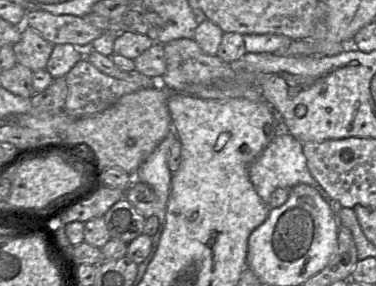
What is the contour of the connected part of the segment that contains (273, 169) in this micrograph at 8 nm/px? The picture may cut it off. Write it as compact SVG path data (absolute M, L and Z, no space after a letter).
M283 128L250 165L249 178L255 191L266 204L269 203L271 194L277 188L291 189L298 184L307 184L315 188L319 194L330 203L335 212L335 204L337 203L331 201L329 195L311 175L307 167L307 160L303 153L303 143Z

